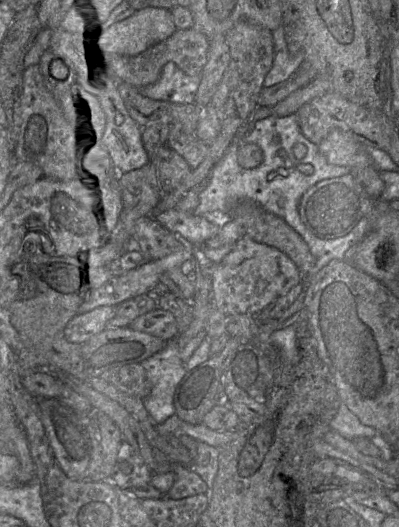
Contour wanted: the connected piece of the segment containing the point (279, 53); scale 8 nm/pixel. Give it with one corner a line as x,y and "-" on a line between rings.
281,27
272,32
274,43
274,59
270,71
267,73
263,85
270,87
281,83
293,76
304,63
304,52
291,54
288,51
284,31

